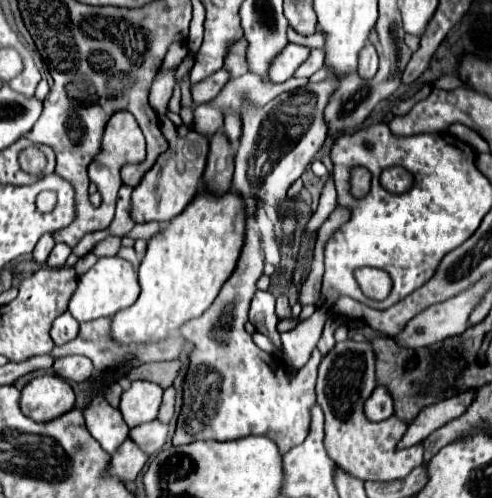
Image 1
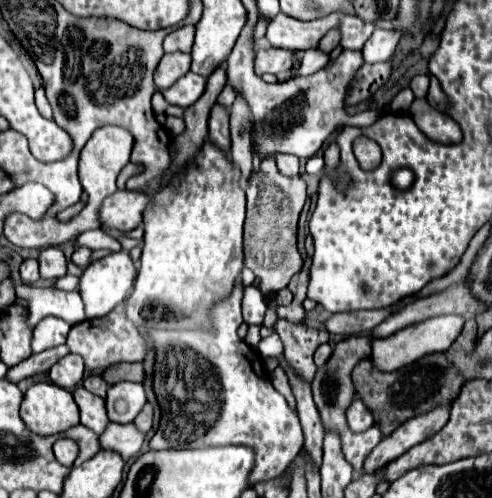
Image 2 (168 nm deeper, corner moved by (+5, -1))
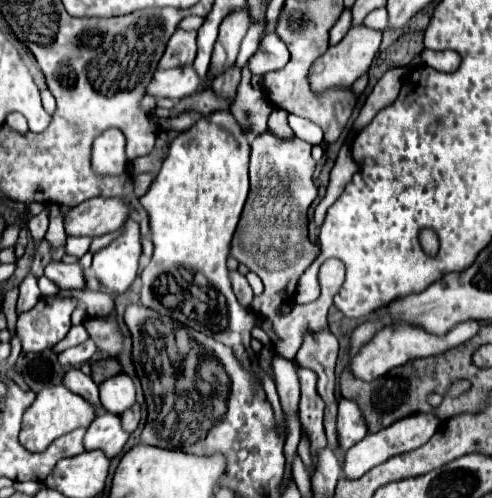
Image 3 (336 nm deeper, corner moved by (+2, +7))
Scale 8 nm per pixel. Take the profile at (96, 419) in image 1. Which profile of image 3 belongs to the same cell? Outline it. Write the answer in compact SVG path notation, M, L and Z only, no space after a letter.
M68 370L62 378L62 384L72 390L74 394L80 394L82 398L86 398L88 402L100 406L100 398L98 398L98 386L94 384L94 380L90 376L86 376L84 372L80 370Z

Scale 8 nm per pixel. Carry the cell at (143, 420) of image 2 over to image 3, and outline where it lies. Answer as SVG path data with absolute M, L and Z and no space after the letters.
M134 404L130 406L128 410L124 410L124 414L120 414L120 422L122 422L122 428L130 434L138 428L138 422L140 422L140 406Z

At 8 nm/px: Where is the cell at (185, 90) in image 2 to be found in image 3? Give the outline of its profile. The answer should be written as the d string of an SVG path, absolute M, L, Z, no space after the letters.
M192 66L184 68L170 68L170 70L156 70L146 94L154 98L170 98L170 100L182 100L190 94L194 94L200 86L200 78L196 76Z

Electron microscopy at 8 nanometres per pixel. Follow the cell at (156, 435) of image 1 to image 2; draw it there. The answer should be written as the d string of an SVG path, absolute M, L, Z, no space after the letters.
M111 422L109 428L105 430L105 436L101 436L99 440L101 440L103 450L121 452L121 456L125 456L125 460L129 460L139 454L143 440L145 440L145 432L137 430L133 424Z

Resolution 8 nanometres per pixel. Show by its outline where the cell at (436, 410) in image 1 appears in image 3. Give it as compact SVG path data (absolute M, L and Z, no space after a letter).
M416 414L416 416L408 416L404 420L398 420L396 424L376 432L376 434L366 434L358 444L354 444L346 454L344 454L344 464L342 464L342 472L348 480L358 480L360 476L364 476L370 468L386 462L388 458L396 456L396 454L404 454L410 450L416 450L420 446L424 446L440 428L440 420L436 420L436 416L424 416L424 414Z

